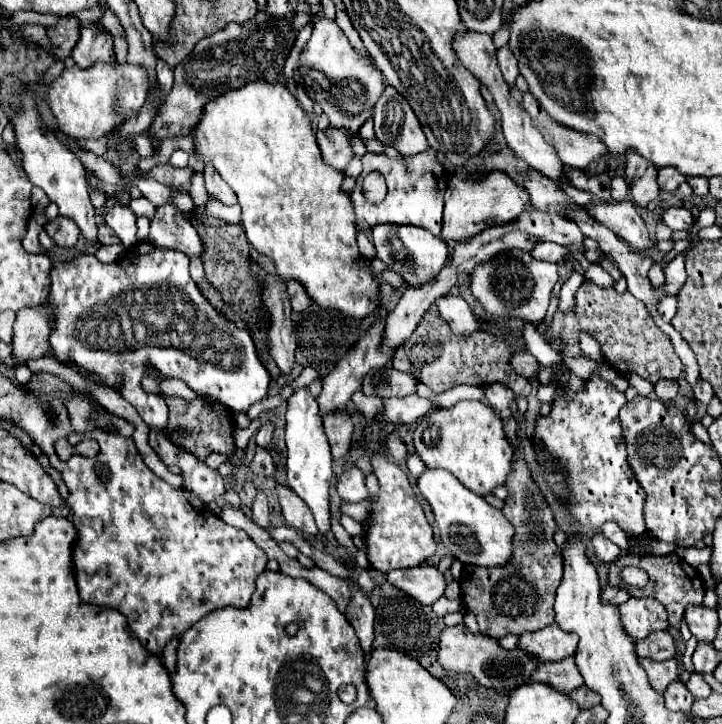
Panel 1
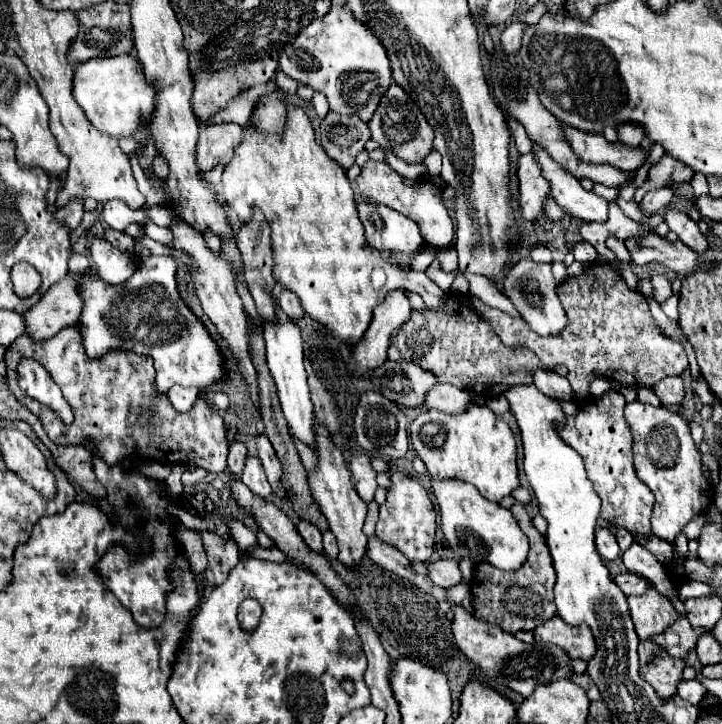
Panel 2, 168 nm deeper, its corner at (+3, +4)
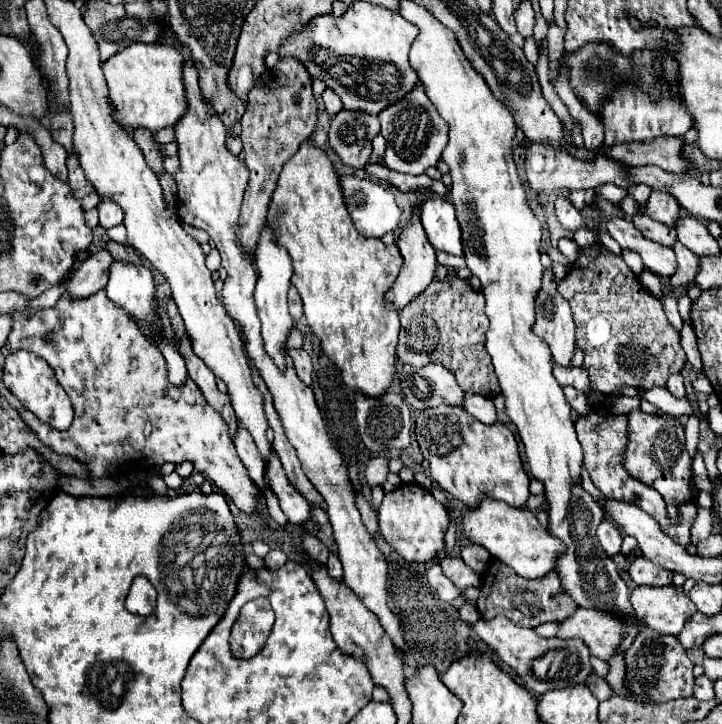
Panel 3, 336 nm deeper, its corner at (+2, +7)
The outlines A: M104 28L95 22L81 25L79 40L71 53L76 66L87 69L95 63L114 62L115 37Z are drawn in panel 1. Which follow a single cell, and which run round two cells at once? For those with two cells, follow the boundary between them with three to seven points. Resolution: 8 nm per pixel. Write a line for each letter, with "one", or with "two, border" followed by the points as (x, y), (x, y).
A: one

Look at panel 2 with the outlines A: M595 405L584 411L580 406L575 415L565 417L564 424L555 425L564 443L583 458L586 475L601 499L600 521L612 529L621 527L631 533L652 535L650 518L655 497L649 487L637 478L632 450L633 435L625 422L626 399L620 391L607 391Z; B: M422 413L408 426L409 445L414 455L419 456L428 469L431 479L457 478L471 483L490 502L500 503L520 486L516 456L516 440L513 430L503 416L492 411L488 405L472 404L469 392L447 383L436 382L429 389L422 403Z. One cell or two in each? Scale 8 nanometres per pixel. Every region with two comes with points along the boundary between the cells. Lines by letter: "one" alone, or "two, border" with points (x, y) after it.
A: one
B: two, border (471, 404), (457, 413), (423, 409)

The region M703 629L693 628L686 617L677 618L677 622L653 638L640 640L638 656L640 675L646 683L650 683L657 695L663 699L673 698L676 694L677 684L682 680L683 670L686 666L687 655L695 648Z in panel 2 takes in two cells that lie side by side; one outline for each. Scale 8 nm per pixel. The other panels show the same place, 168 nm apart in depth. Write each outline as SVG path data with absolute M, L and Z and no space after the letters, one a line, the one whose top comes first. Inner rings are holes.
M681 617L667 631L653 636L652 640L664 648L668 655L686 659L702 633L703 629L693 628L686 617Z
M652 638L640 640L638 656L640 675L646 683L650 683L659 697L673 698L682 680L685 659L668 655Z

